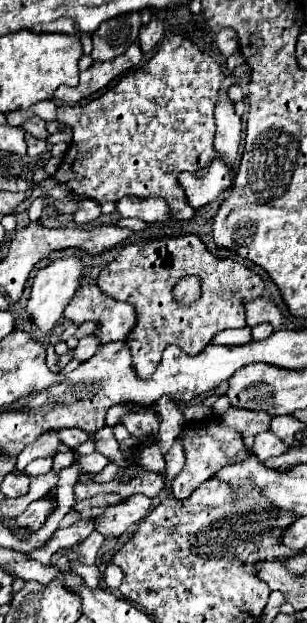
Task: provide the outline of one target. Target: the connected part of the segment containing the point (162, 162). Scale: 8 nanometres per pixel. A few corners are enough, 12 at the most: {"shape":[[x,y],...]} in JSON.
{"shape":[[167,34],[85,106],[57,108],[73,140],[57,172],[103,204],[159,196],[217,156],[225,74]]}

